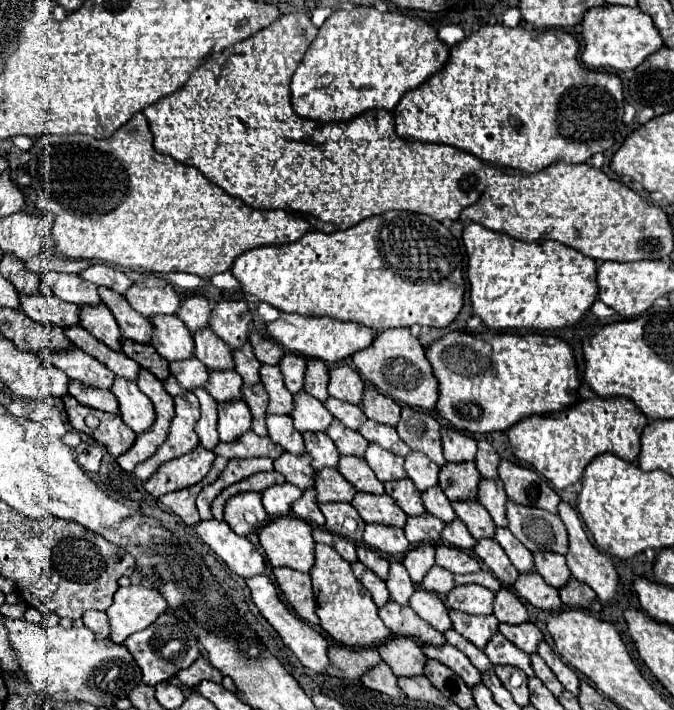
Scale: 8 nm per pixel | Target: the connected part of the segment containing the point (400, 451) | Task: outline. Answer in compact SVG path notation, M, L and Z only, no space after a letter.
M366 420L362 426L360 426L360 434L368 440L368 442L374 442L390 452L394 452L396 456L408 456L408 446L398 438L396 430L392 426L386 426L386 424L378 424L378 422L372 422L372 420Z

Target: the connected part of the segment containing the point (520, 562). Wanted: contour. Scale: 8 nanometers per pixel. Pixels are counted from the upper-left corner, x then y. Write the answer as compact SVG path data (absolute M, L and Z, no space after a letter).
M498 528L496 530L496 540L504 548L504 552L510 558L510 562L516 566L516 570L520 574L528 574L528 572L534 570L532 552L520 540L516 540L508 528Z

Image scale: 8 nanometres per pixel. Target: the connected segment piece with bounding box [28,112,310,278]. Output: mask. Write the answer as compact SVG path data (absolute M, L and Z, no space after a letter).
M136 112L136 116L132 116L124 126L120 126L108 140L96 140L92 136L82 136L82 134L74 134L74 136L54 136L54 134L44 134L40 138L34 140L34 146L30 148L30 162L28 162L28 172L32 176L32 182L38 182L38 208L40 210L48 210L54 216L54 246L56 252L60 252L66 258L84 258L84 260L98 260L104 262L108 266L122 266L122 268L132 268L132 270L142 270L142 272L152 272L152 274L166 274L166 272L188 272L188 274L196 274L200 278L210 278L218 272L226 272L230 270L232 262L236 256L240 256L246 250L258 248L258 246L272 246L272 244L286 244L286 242L296 242L298 238L302 238L308 230L310 224L304 216L300 214L292 214L286 210L254 210L250 206L246 206L242 200L226 194L220 186L208 182L202 172L198 172L192 166L184 166L180 162L176 162L170 156L158 154L152 146L152 132L148 128L148 122L144 118L142 112Z

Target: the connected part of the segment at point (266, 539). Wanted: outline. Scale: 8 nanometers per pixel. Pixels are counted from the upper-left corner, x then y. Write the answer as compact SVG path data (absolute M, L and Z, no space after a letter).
M294 516L276 518L260 528L260 544L274 568L288 566L292 570L310 572L314 564L312 526Z

